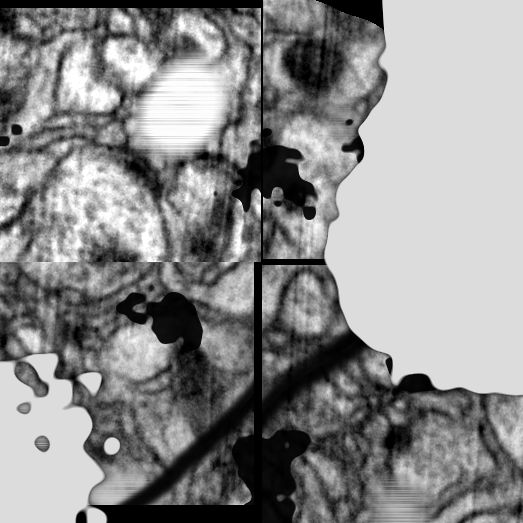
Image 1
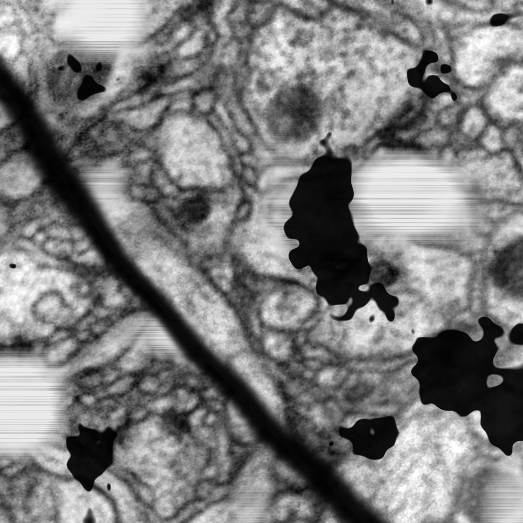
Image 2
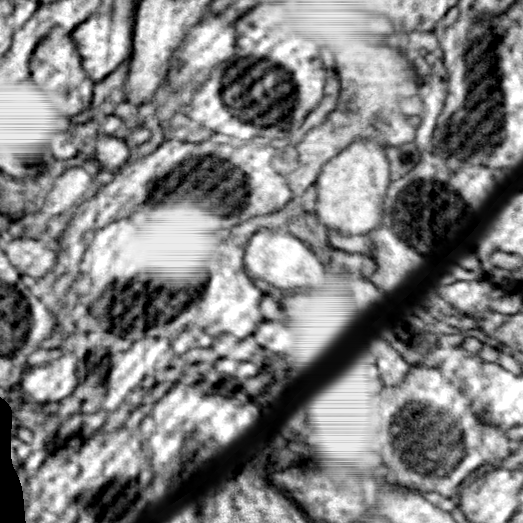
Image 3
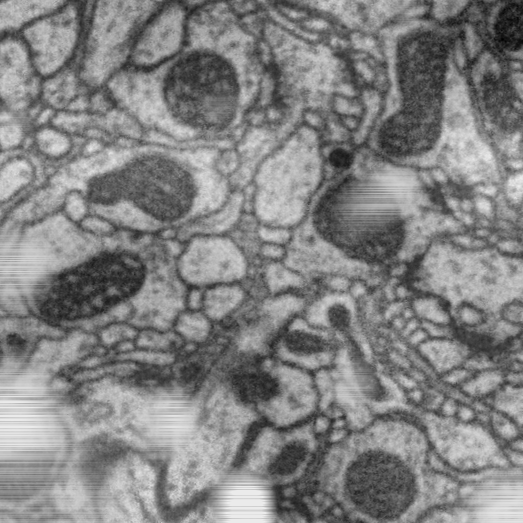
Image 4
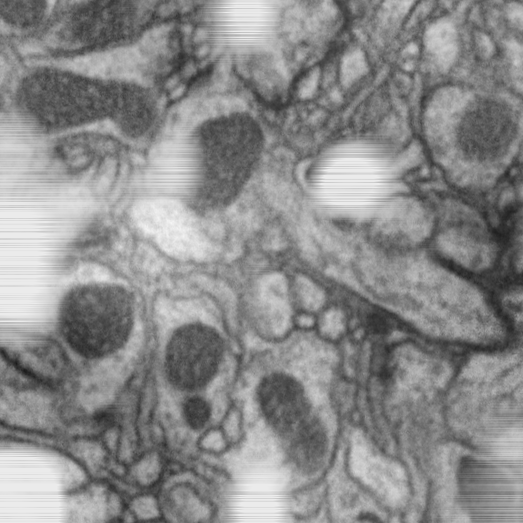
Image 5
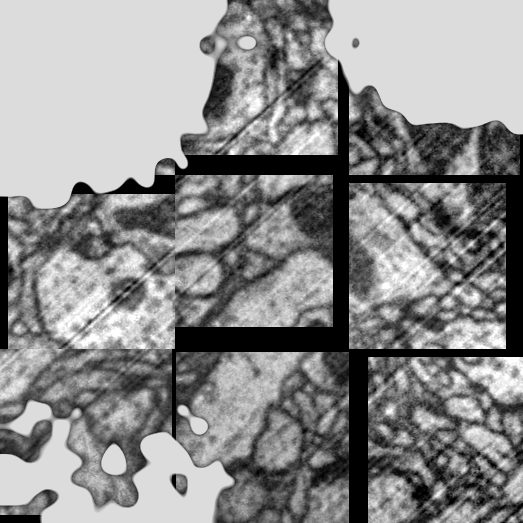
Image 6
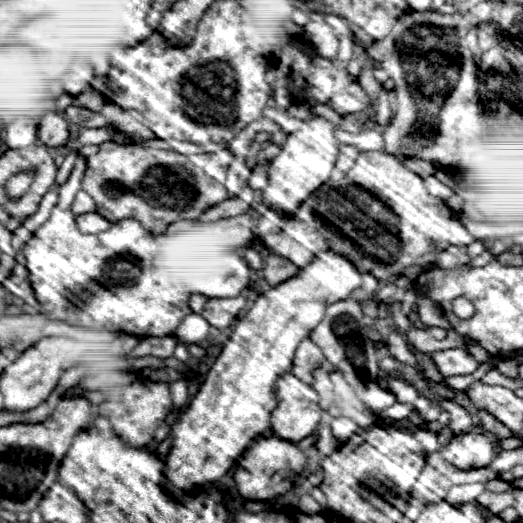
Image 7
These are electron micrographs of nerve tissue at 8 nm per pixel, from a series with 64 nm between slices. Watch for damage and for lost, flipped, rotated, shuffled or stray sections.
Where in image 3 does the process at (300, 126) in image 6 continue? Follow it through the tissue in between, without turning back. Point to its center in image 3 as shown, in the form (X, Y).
(350, 190)

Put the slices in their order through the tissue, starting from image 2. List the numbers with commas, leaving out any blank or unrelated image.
2, 1, 6, 7, 5, 4, 3

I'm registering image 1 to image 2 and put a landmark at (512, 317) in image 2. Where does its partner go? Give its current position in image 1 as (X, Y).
(361, 85)

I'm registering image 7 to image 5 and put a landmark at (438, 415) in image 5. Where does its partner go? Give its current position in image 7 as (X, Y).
(96, 429)

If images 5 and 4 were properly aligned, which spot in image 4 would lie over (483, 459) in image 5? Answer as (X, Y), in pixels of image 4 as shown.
(52, 475)

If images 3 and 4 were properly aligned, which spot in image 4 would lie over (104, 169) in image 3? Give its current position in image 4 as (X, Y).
(47, 161)

